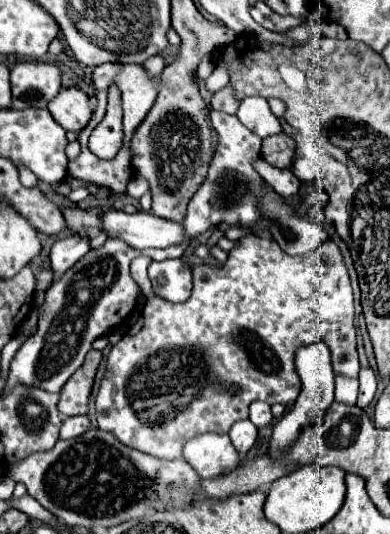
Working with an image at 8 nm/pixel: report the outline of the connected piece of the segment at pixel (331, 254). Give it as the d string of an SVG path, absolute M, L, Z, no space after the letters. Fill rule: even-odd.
M247 235L241 239L239 247L229 253L229 259L221 269L211 269L207 265L191 267L193 293L181 305L171 305L169 301L152 297L147 271L151 261L141 255L131 262L131 276L148 295L147 305L137 323L117 345L113 345L107 357L107 373L95 399L99 429L111 431L127 447L159 459L177 459L181 457L185 441L191 437L207 431L227 433L235 421L247 419L247 409L257 399L269 405L289 405L297 399L301 389L301 381L293 369L295 351L317 339L329 343L335 373L357 377L359 357L353 323L353 289L339 247L333 241L327 241L327 245L311 257L291 257L283 253L274 240Z

